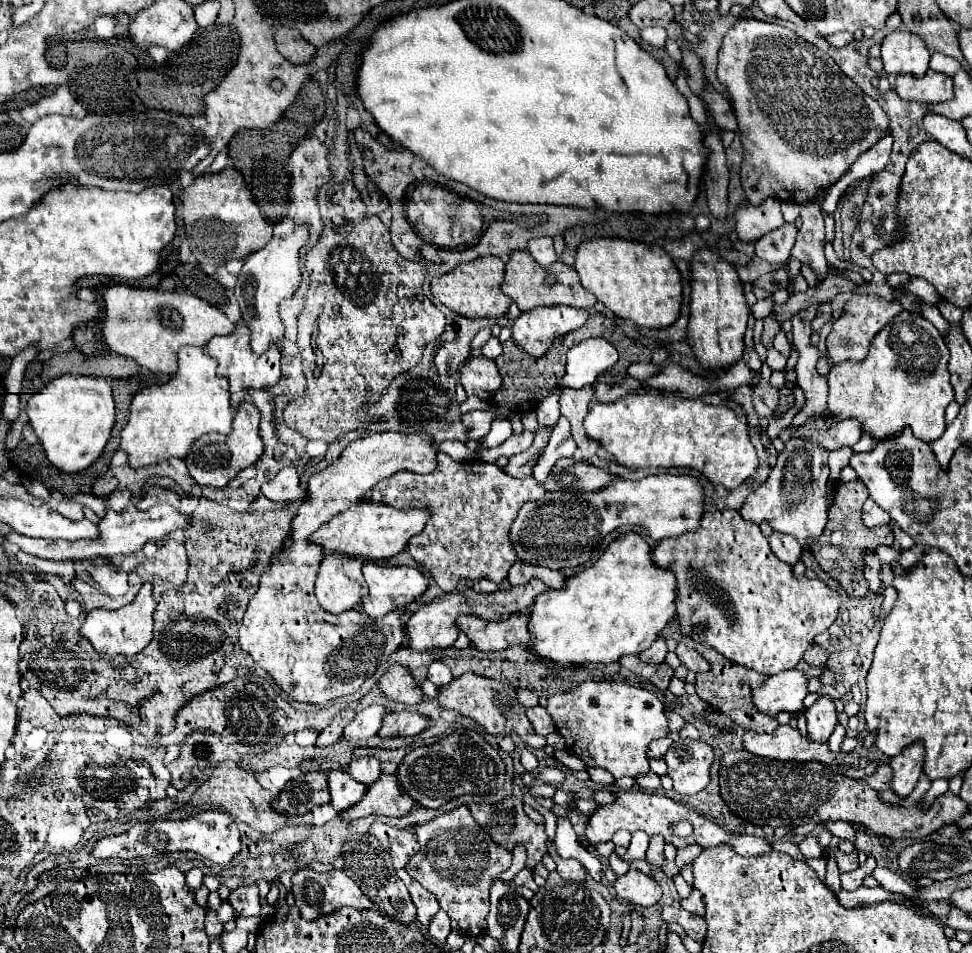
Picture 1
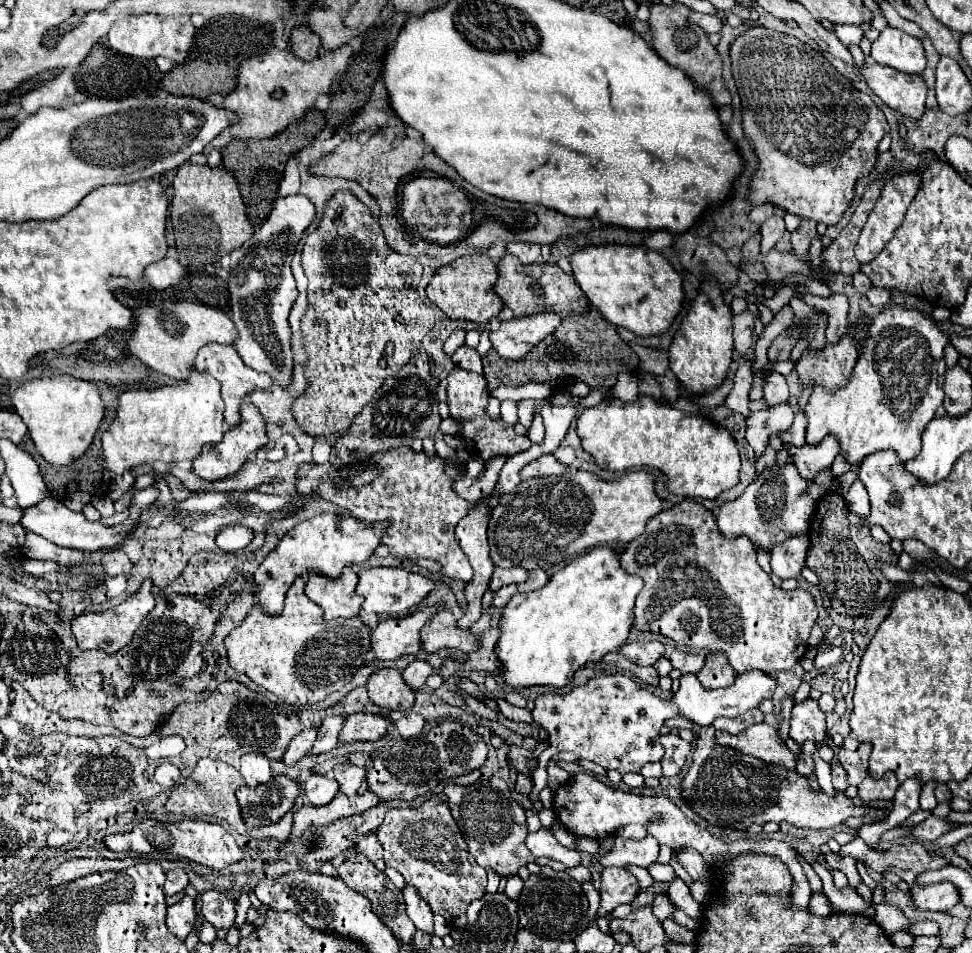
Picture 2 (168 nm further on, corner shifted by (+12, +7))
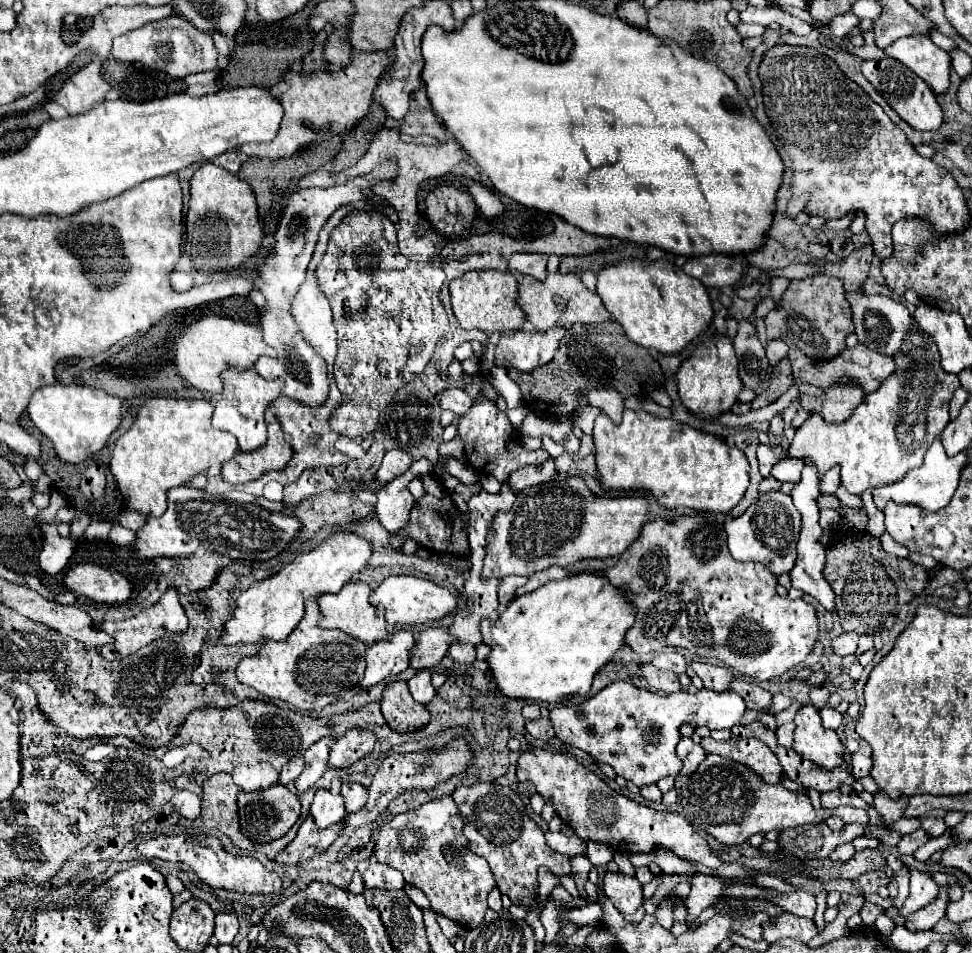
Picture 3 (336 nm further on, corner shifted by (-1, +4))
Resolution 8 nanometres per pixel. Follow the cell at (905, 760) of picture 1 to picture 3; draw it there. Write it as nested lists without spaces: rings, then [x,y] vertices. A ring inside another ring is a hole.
[[[878,791],[878,793],[874,793],[874,803],[872,805],[884,817],[886,825],[890,825],[890,823],[894,823],[902,817],[904,807],[908,805],[908,799],[906,799],[906,795],[902,795],[902,799],[890,799],[886,793]]]

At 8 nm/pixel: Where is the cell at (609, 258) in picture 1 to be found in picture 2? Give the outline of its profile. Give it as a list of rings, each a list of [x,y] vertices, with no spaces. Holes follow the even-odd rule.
[[[589,246],[571,256],[573,276],[579,282],[581,290],[589,298],[589,302],[615,326],[627,328],[635,332],[637,336],[661,336],[667,332],[675,320],[675,316],[681,310],[685,292],[683,292],[683,280],[673,270],[673,266],[663,258],[659,252],[649,250],[645,246]]]

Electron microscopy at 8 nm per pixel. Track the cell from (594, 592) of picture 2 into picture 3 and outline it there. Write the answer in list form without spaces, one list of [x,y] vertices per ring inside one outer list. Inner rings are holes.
[[[582,571],[562,581],[552,581],[540,589],[518,595],[500,613],[498,621],[482,623],[482,639],[492,647],[488,655],[490,673],[498,679],[496,687],[506,697],[532,699],[544,703],[560,703],[562,699],[588,693],[592,679],[600,667],[604,667],[618,649],[624,647],[624,635],[636,619],[636,605],[628,599],[622,587],[614,587],[608,577],[596,571]]]

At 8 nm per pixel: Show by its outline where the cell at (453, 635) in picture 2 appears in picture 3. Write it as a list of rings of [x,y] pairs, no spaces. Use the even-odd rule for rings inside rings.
[[[444,627],[424,629],[416,637],[416,651],[412,655],[410,665],[414,669],[418,669],[418,671],[438,667],[452,643],[456,643],[456,637],[452,637],[452,633],[448,629],[444,629]]]

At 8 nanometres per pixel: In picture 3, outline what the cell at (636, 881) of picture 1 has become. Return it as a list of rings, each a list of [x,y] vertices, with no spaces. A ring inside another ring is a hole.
[[[606,873],[602,879],[608,899],[620,913],[634,913],[642,905],[642,885],[636,877],[622,873]]]

